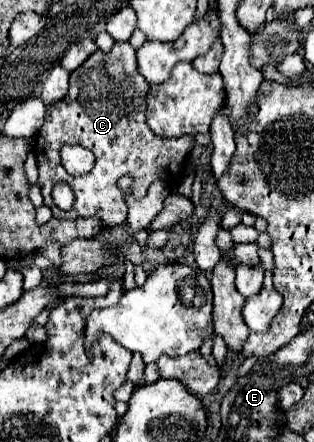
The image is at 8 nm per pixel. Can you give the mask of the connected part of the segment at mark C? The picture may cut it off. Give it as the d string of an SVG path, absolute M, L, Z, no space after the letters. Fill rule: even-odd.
M121 42L115 44L111 54L105 54L101 50L97 50L93 56L89 56L77 70L71 72L71 86L69 92L63 100L59 100L57 104L51 104L45 116L45 124L41 126L37 140L35 140L35 156L37 156L37 164L39 164L39 184L43 186L43 198L45 204L53 210L55 218L85 218L85 216L97 216L103 220L103 224L107 228L123 224L127 220L127 206L123 204L123 192L119 188L119 178L123 176L131 176L133 178L133 196L135 198L143 198L147 194L149 184L153 184L155 180L165 180L167 186L175 188L181 178L185 176L185 158L189 156L191 148L193 148L193 138L191 136L181 136L181 140L165 140L161 136L155 136L151 132L151 128L145 122L145 96L149 92L149 84L145 78L141 78L141 74L137 72L137 60L135 60L135 48L129 42ZM65 144L79 144L83 148L89 148L95 154L95 166L89 174L85 176L71 176L65 172L65 168L61 166L59 160L59 150ZM57 184L69 184L75 192L75 202L71 206L71 210L63 212L53 204L51 192Z

